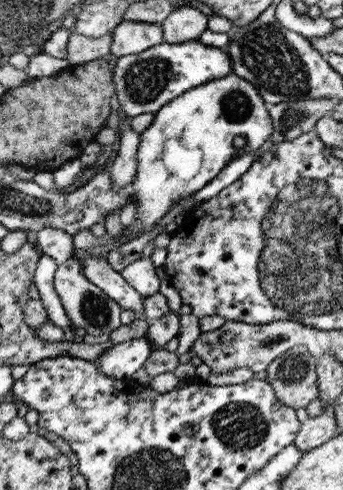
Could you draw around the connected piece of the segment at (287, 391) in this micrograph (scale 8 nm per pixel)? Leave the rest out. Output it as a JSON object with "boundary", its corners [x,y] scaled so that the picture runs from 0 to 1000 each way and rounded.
{"boundary":[[[866,706],[778,747],[773,773],[819,822],[863,837],[930,812],[921,737],[889,706]]]}

